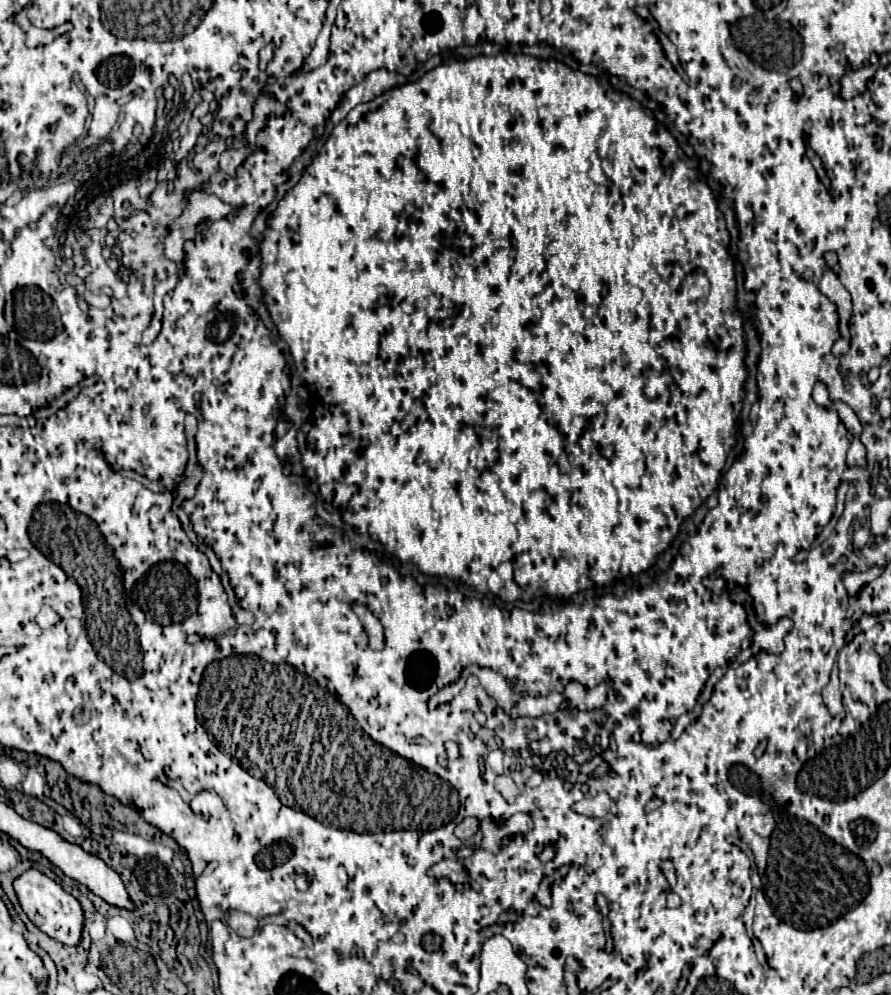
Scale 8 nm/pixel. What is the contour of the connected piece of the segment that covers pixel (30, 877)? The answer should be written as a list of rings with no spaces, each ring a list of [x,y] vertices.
[[[29,868],[29,870],[25,870],[21,876],[17,876],[13,880],[13,890],[15,890],[15,894],[19,898],[19,904],[21,904],[23,912],[27,914],[27,918],[41,932],[45,932],[47,936],[51,936],[51,938],[55,938],[55,940],[59,940],[63,944],[69,944],[69,946],[75,946],[79,942],[81,930],[83,930],[83,912],[81,912],[81,906],[55,880],[47,878],[37,868]]]

